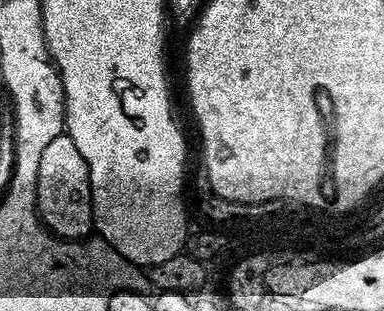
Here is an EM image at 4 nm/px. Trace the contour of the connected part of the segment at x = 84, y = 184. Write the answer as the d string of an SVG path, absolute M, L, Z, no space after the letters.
M68 134L52 138L48 147L40 153L40 168L36 170L36 202L38 203L38 218L46 225L53 235L75 242L89 237L95 231L94 203L92 202L92 186L88 162L84 162L84 154L80 154L76 142Z

